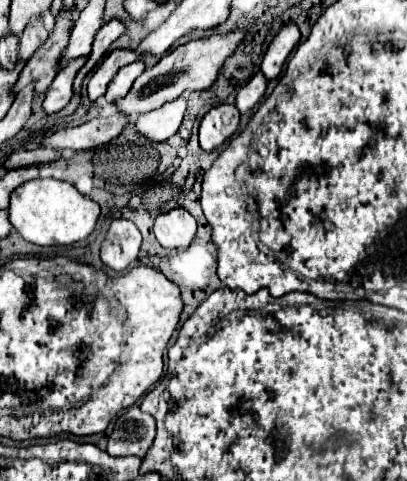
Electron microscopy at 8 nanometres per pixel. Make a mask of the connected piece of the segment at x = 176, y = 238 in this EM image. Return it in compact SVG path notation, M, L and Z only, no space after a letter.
M174 208L156 216L154 234L164 248L188 248L196 234L196 220L184 208Z

